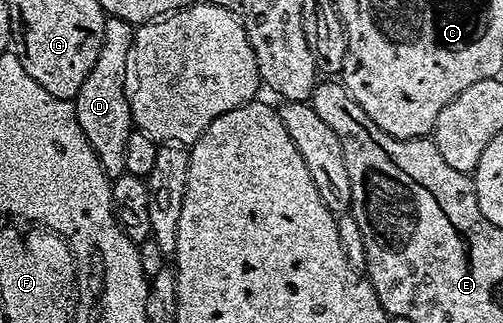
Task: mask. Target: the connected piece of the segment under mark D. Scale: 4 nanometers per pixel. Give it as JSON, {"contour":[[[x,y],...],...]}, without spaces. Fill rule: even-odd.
{"contour":[[[108,16],[101,43],[101,55],[97,55],[93,71],[89,71],[85,83],[81,83],[81,91],[77,91],[73,98],[77,123],[81,123],[85,139],[89,139],[101,167],[112,179],[125,172],[125,143],[129,143],[129,135],[133,128],[128,85],[129,62],[135,47],[135,31],[136,26],[129,24],[125,19]]]}

